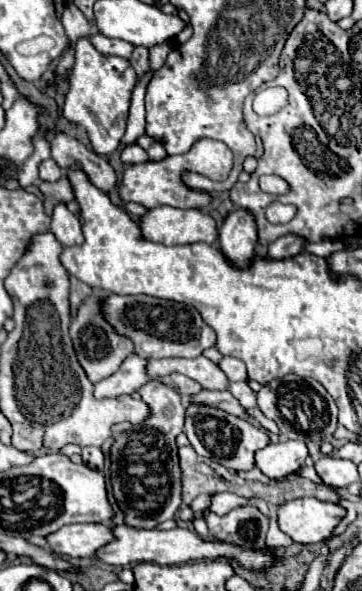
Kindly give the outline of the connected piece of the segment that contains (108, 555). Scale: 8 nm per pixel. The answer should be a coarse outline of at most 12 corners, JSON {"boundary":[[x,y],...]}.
{"boundary":[[111,524],[95,552],[105,564],[185,564],[229,556],[249,570],[273,564],[265,550],[205,542],[185,528]]}

